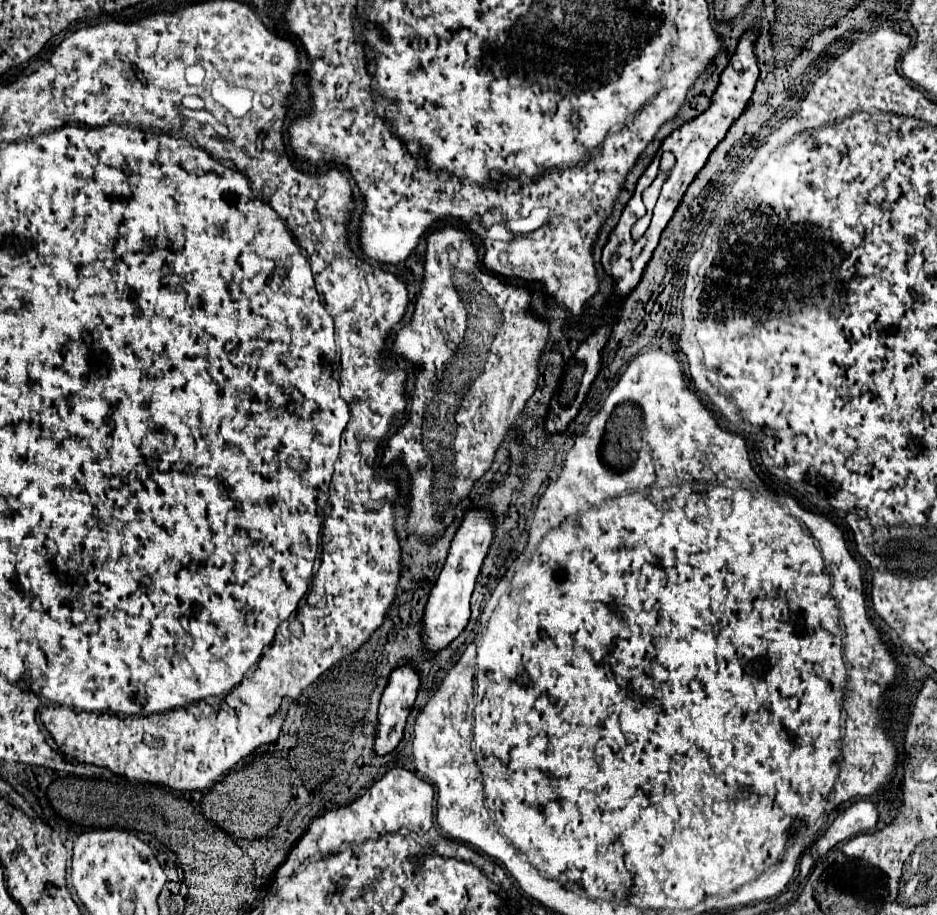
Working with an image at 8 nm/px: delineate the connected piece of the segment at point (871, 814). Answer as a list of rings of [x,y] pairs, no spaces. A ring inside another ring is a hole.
[[[858,801],[858,803],[850,805],[844,813],[840,813],[836,817],[836,821],[830,825],[830,829],[804,853],[798,877],[806,877],[810,867],[818,861],[818,857],[828,853],[834,845],[872,829],[876,825],[876,821],[878,821],[878,813],[870,801]]]

